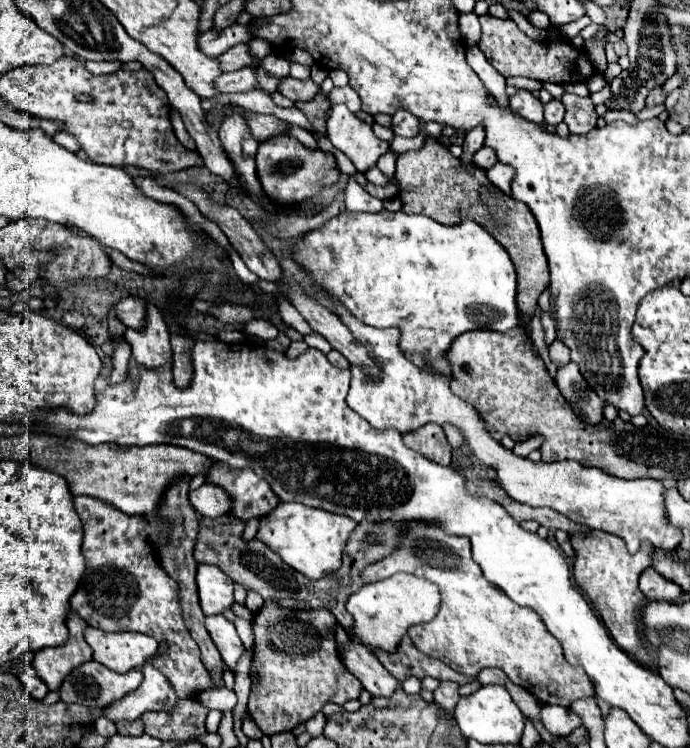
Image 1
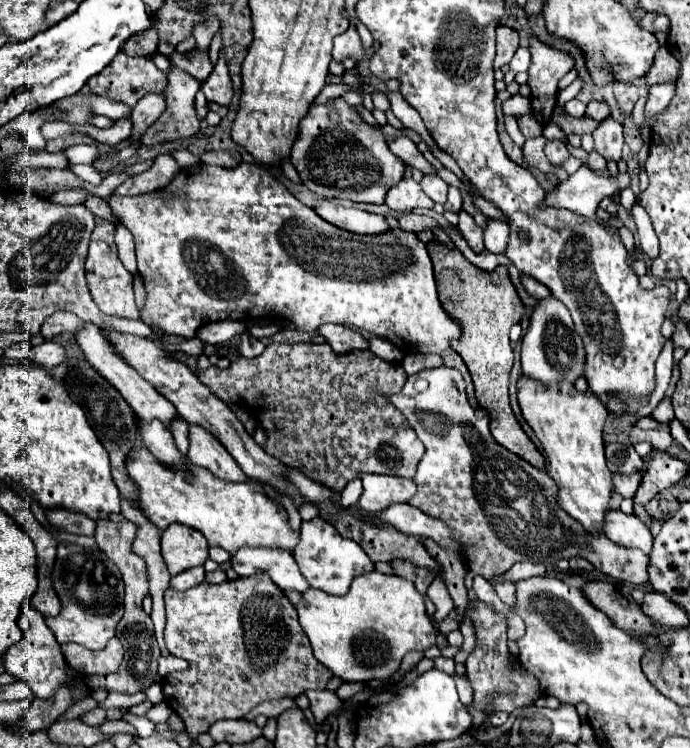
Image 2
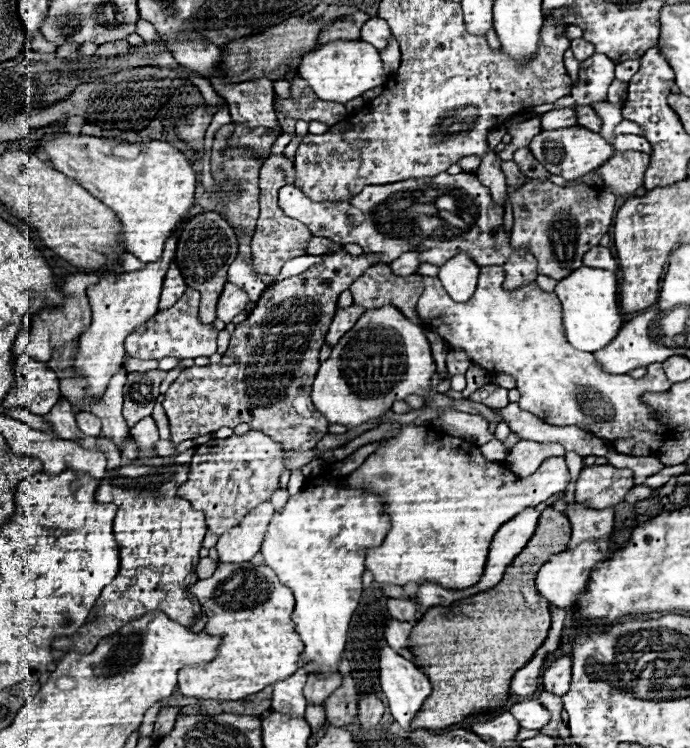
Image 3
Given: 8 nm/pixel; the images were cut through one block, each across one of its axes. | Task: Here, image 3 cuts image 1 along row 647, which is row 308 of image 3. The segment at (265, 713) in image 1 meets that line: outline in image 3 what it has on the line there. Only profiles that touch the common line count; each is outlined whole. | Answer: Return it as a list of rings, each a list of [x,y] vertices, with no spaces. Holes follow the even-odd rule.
[[[340,248],[322,264],[316,264],[298,276],[292,276],[268,286],[264,294],[260,296],[260,300],[256,302],[250,316],[242,324],[236,326],[230,346],[224,352],[222,360],[218,364],[208,364],[208,366],[190,366],[170,384],[168,392],[164,394],[166,398],[162,406],[170,420],[172,442],[180,444],[184,440],[194,440],[198,436],[212,434],[222,426],[234,428],[246,422],[252,430],[260,430],[268,434],[272,440],[280,442],[288,450],[306,452],[316,448],[320,438],[328,434],[328,424],[324,416],[310,402],[310,388],[320,368],[318,352],[324,344],[328,324],[332,322],[332,316],[336,314],[338,296],[344,290],[348,290],[350,284],[356,278],[360,278],[366,272],[366,268],[374,266],[376,262],[378,260],[374,256],[366,256],[366,254],[352,258],[346,250]],[[298,398],[304,398],[308,402],[306,408],[310,416],[304,416],[302,412],[298,412],[298,408],[294,406]]]

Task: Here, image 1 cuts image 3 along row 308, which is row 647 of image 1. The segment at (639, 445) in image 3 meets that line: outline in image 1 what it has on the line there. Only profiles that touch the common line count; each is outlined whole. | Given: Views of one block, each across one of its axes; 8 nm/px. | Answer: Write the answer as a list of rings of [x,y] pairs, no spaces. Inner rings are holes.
[[[412,524],[392,556],[364,570],[364,582],[370,584],[400,570],[436,582],[442,592],[442,606],[434,620],[408,630],[408,636],[424,654],[440,658],[466,676],[476,676],[484,668],[500,668],[514,684],[526,688],[542,704],[568,708],[574,700],[594,696],[590,678],[566,662],[562,646],[552,638],[538,614],[516,606],[484,578],[480,566],[472,560],[470,540],[466,536],[452,536],[434,526]]]

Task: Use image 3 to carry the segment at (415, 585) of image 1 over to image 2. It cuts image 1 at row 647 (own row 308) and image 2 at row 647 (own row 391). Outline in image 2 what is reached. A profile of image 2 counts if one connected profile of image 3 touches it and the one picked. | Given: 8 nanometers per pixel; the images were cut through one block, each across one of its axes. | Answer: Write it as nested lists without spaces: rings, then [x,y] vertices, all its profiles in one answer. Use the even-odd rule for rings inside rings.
[[[374,570],[356,576],[352,580],[350,592],[344,596],[332,596],[322,590],[310,588],[306,594],[302,594],[302,602],[296,610],[300,616],[300,624],[312,644],[316,660],[322,662],[342,682],[368,682],[394,676],[400,668],[402,658],[410,650],[424,652],[436,644],[436,630],[426,614],[424,596],[426,594],[420,594],[410,580]]]

